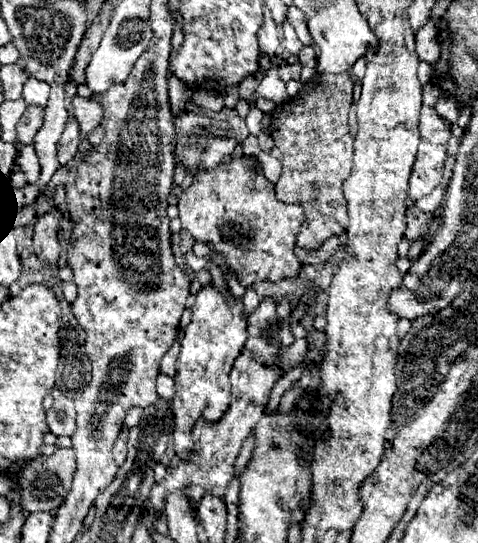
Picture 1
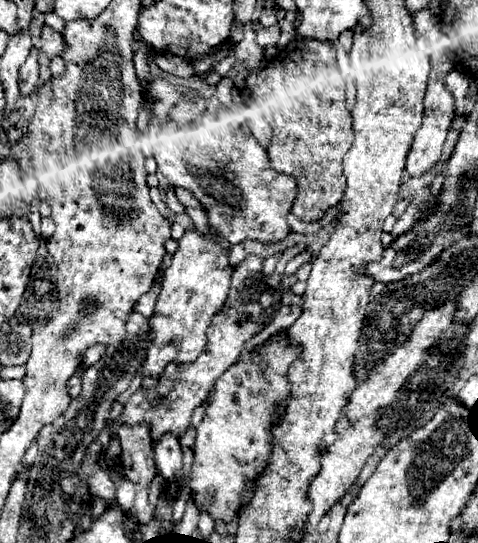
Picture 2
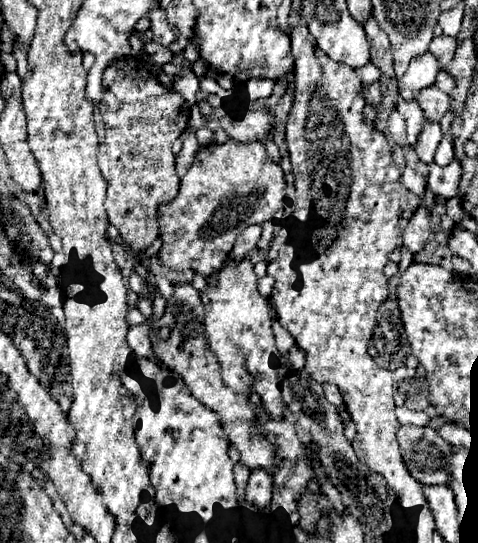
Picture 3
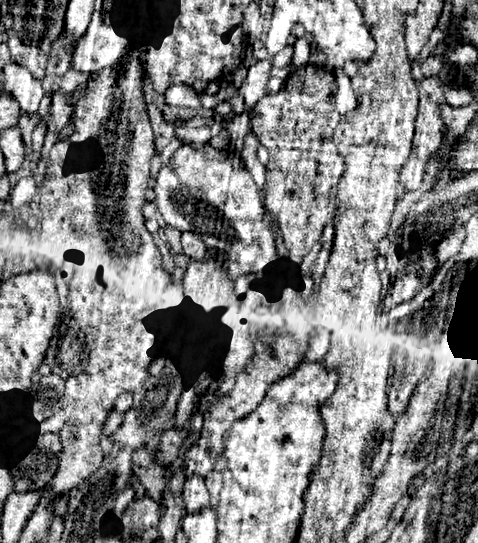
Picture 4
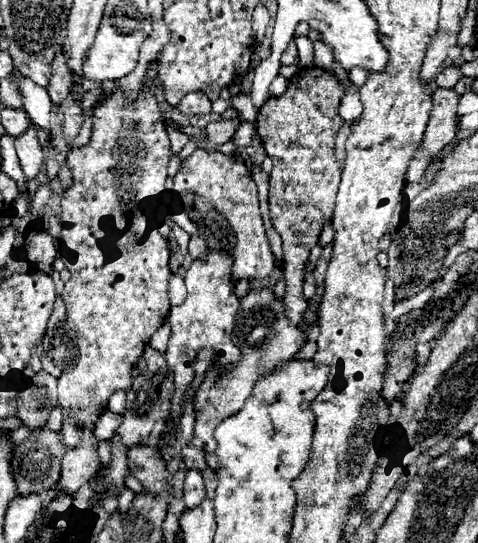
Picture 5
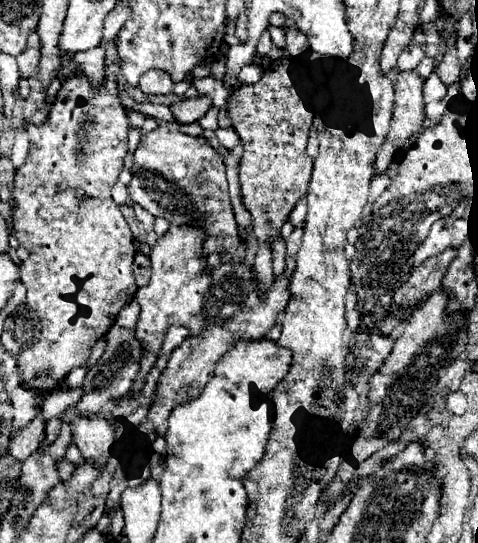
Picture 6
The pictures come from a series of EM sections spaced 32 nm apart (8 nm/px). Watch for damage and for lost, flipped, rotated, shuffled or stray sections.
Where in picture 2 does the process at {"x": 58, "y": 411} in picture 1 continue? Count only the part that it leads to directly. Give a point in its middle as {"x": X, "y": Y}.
{"x": 14, "y": 348}

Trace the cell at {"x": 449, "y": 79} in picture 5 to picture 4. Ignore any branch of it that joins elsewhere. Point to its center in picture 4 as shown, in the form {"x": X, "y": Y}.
{"x": 435, "y": 64}

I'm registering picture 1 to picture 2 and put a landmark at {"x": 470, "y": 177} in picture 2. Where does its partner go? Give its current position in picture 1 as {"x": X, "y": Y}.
{"x": 476, "y": 191}

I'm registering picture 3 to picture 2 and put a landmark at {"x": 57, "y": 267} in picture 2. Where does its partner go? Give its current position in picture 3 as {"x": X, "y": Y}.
{"x": 377, "y": 307}

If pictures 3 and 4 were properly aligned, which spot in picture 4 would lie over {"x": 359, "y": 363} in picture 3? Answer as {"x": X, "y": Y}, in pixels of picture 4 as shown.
{"x": 96, "y": 371}

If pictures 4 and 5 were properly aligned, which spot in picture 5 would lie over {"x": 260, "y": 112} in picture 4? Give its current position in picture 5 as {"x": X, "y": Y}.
{"x": 265, "y": 114}

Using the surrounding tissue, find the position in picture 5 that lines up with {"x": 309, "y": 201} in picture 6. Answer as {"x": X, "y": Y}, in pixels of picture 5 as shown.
{"x": 337, "y": 216}

